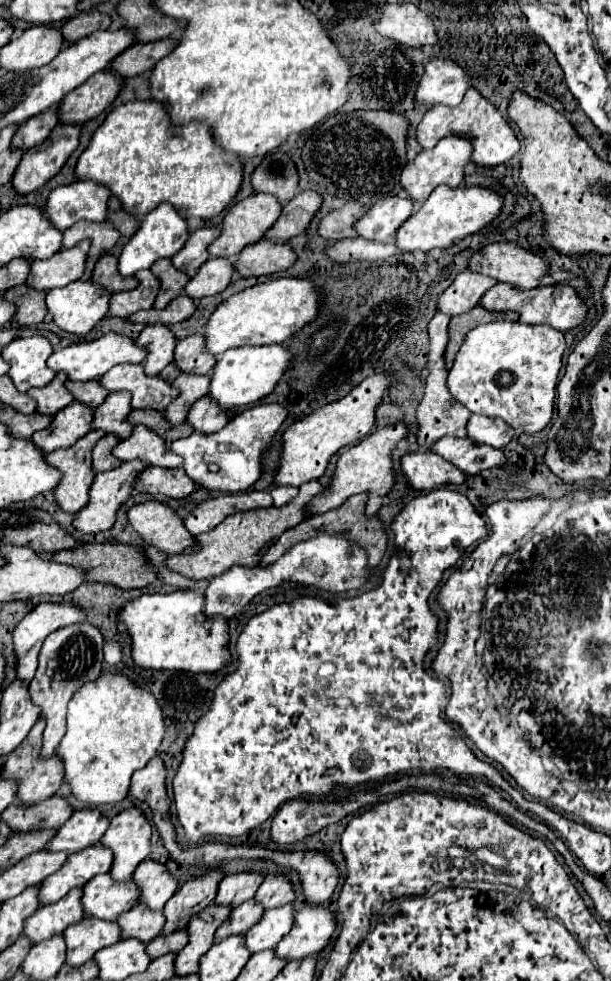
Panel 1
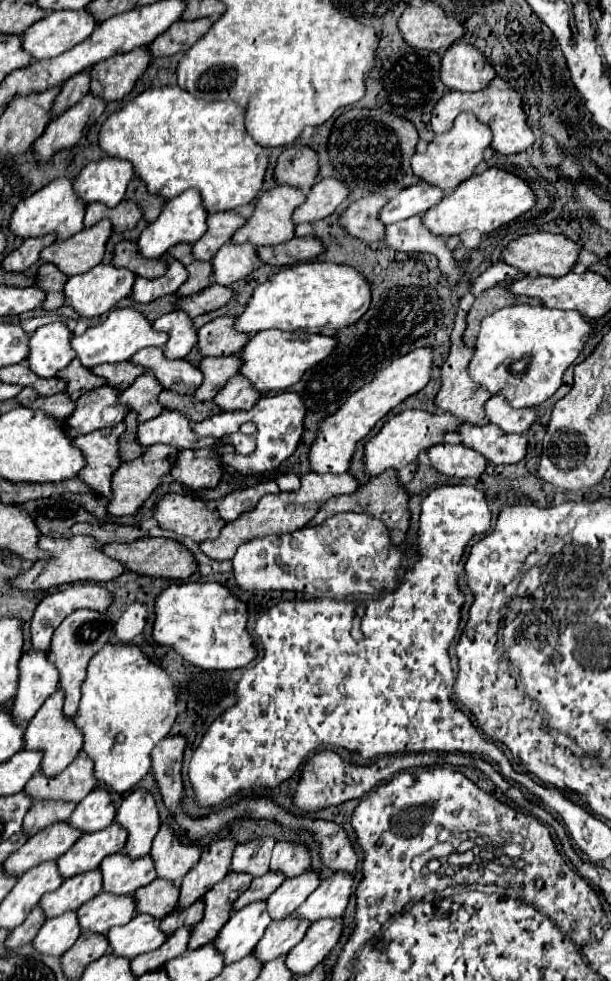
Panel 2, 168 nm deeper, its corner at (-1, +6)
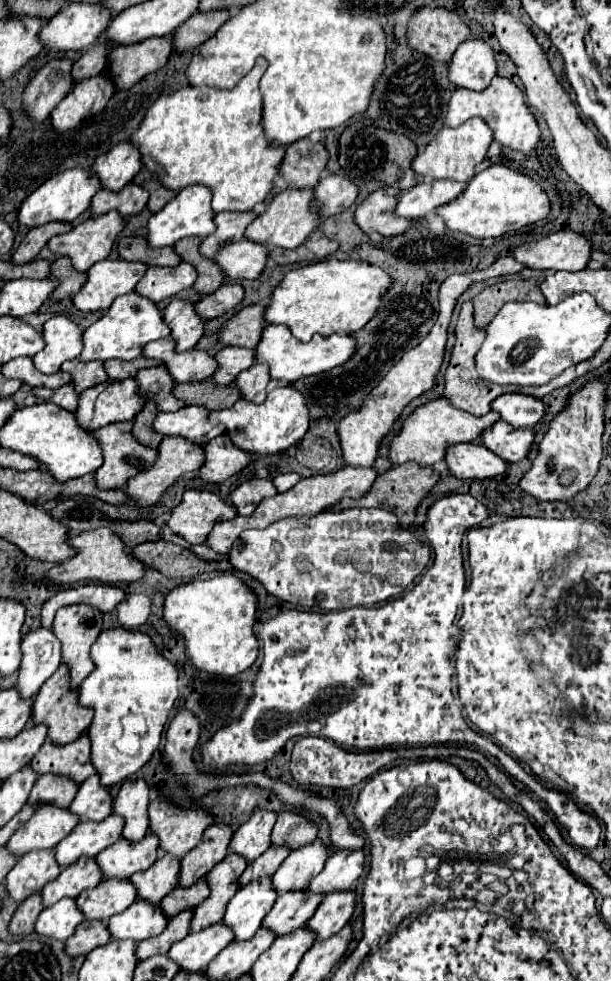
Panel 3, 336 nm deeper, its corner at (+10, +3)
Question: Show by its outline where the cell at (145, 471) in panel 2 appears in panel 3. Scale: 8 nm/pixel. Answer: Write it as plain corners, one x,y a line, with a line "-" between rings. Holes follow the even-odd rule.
165,437
159,445
159,459
157,459
155,467
151,467
151,471
145,471
143,475
135,475
135,479
131,479
131,483
127,483
125,491
131,495
131,503
135,503
139,507
153,505
159,501
159,497
165,493
165,489
171,487
181,475
185,475
189,471
197,471
203,463
205,463
203,445
197,445
185,437

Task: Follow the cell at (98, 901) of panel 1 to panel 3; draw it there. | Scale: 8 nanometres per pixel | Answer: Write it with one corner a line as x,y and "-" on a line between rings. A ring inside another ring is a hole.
147,833
141,841
131,843
127,839
119,839
111,847
103,849
95,859
103,871
103,877
127,879
135,871
145,871
157,861
159,837
155,833

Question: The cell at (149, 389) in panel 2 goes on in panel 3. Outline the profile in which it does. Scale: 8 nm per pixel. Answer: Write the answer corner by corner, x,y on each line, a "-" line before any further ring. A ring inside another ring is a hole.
165,365
143,369
135,379
141,385
141,395
151,397
153,389
153,401
159,405
159,411
179,411
185,405
181,399
173,395
175,381

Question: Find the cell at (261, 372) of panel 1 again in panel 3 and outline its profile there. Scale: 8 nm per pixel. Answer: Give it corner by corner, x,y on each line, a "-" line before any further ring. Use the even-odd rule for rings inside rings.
267,325
255,351
257,351
257,361
267,363
271,367
273,379
277,379
277,381
285,379
287,383
295,383
301,377
319,375
319,373
325,373
325,371
349,361
357,351
357,341
351,335
333,333
329,337
315,335
309,343
301,343
299,339
295,339
291,335
287,325

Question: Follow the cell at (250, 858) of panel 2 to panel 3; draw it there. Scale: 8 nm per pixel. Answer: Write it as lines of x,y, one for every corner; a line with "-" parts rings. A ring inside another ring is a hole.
255,807
251,819
235,831
229,843
229,851
243,855
247,861
257,859
263,851
271,847
271,831
273,831
275,819
277,819
277,813

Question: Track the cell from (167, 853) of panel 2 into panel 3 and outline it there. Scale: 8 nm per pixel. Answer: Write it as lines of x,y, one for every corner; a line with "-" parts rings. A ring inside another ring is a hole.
157,797
149,803
149,821
151,831
159,835
161,851
183,857
201,841
213,817
205,809
183,809
167,797

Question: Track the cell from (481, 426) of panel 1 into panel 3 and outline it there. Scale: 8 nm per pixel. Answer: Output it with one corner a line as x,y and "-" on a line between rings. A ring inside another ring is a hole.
505,393
491,405
493,411
501,413
501,419
513,427
533,427
545,413
541,399
525,393

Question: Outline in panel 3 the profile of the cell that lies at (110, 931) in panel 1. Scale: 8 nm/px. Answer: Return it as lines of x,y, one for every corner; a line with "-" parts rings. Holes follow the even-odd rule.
103,879
97,887
93,889
85,889
79,897
77,897
77,905
83,911
83,915
87,919
99,919
99,921
107,921
111,915
121,913
123,909
127,909
133,901
137,899
137,891
133,887
133,883
129,879

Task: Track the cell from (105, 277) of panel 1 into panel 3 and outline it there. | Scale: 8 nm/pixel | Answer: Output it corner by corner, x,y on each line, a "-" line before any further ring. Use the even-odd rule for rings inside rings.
121,237
119,241
119,257
127,261
143,261
147,265
179,265
181,257
173,247
151,247
145,237

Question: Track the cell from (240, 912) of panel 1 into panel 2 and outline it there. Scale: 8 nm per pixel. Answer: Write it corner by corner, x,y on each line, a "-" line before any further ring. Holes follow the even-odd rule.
268,872
266,876
258,878
258,880
252,880
250,888
248,888
242,896
238,896
238,900
234,902
232,912
238,912
240,908
244,908
244,906
248,906
248,904
252,904
252,902
266,900
282,882
284,882
284,876
278,876
278,874
274,874
274,872

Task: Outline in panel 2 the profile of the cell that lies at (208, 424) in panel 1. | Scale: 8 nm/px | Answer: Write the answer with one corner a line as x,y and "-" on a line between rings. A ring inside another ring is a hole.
234,376
218,390
218,394
212,400
222,412
238,412
250,410
260,396
262,394
254,392
254,388
246,384
246,380
238,380
238,376

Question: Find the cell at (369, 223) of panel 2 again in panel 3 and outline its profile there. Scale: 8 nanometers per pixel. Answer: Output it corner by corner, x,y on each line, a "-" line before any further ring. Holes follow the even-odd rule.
385,189
373,191
355,211
355,223
369,235
373,243
405,233
413,221
395,213
397,197
387,195

